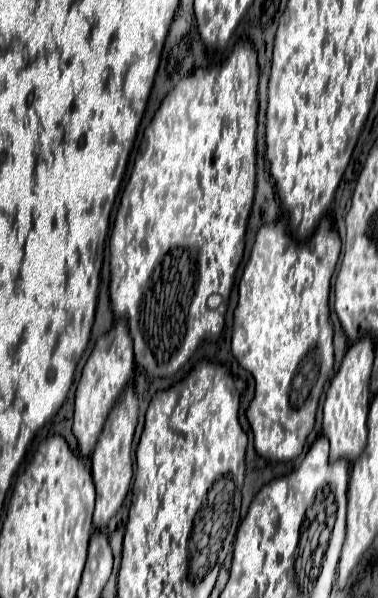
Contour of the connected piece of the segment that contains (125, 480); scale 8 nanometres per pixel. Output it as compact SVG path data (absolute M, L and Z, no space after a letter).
M129 385L119 403L113 407L109 413L109 419L105 423L105 429L97 441L97 447L91 455L91 475L97 487L97 505L95 505L95 515L93 515L93 525L95 529L105 529L109 519L119 511L121 503L127 497L127 491L131 487L133 479L133 461L131 461L131 441L133 433L137 427L137 395L133 385Z

